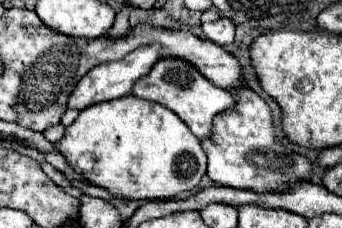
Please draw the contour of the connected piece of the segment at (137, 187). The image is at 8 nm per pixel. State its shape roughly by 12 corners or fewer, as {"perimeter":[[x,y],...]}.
{"perimeter":[[135,96],[79,112],[55,150],[121,200],[199,186],[207,156]]}

